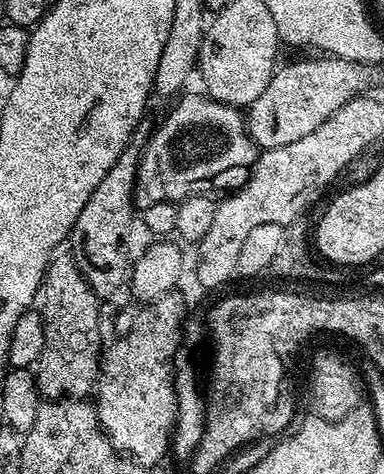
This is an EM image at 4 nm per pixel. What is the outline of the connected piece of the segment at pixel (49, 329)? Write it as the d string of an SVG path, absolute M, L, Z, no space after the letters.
M54 257L45 269L45 280L39 291L39 313L45 322L45 351L35 363L37 391L42 399L56 400L59 398L88 399L94 393L99 373L99 363L103 357L103 345L99 338L99 320L103 313L99 305L97 293L87 284L83 272L79 272L77 263L72 257Z

